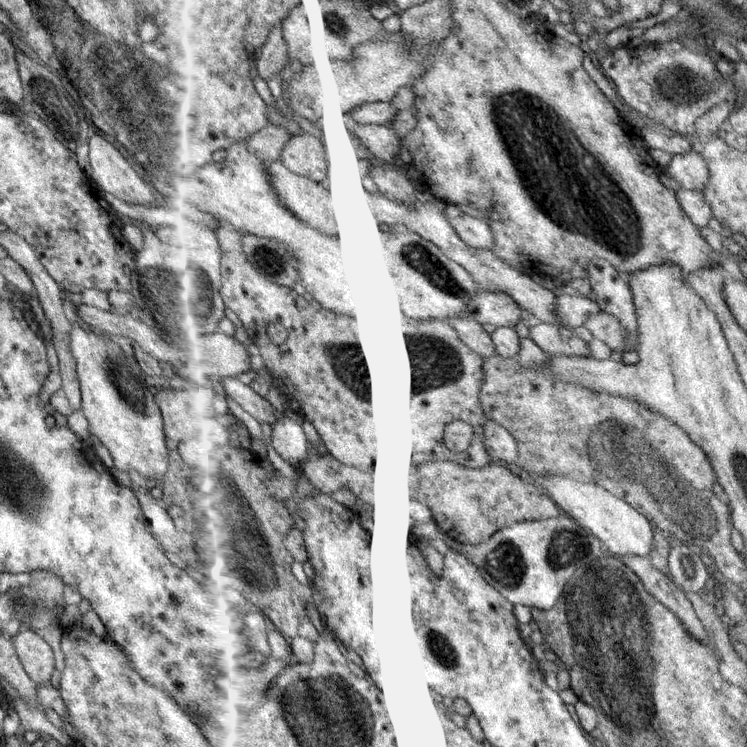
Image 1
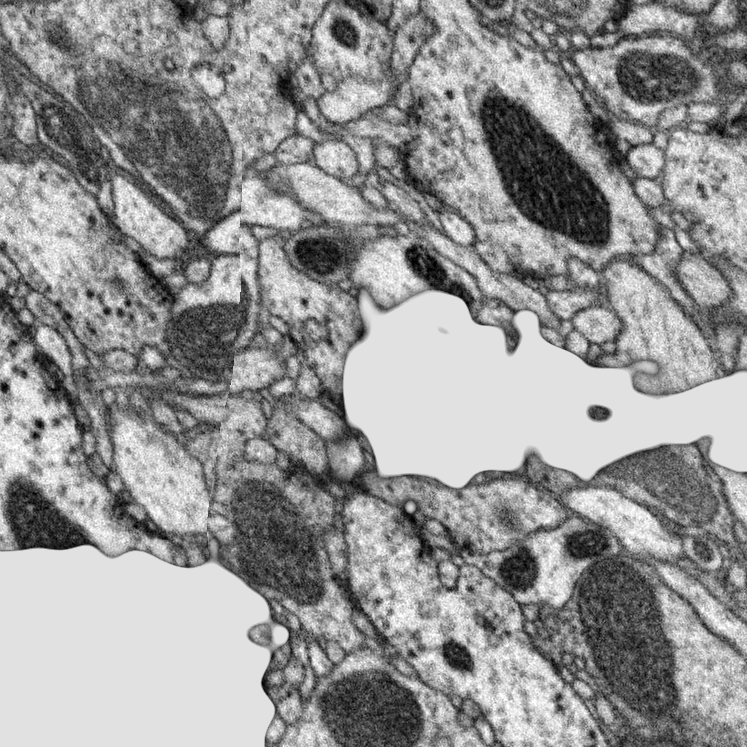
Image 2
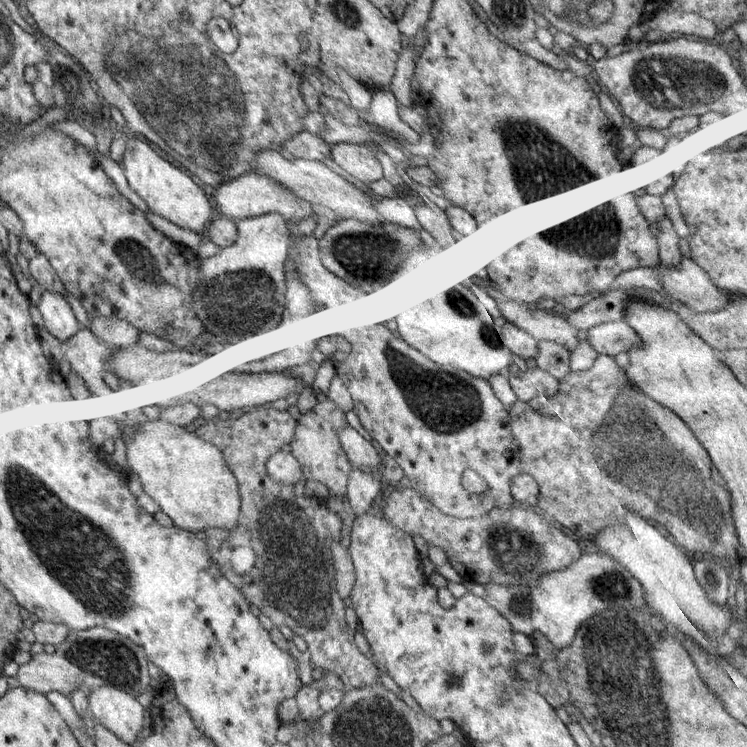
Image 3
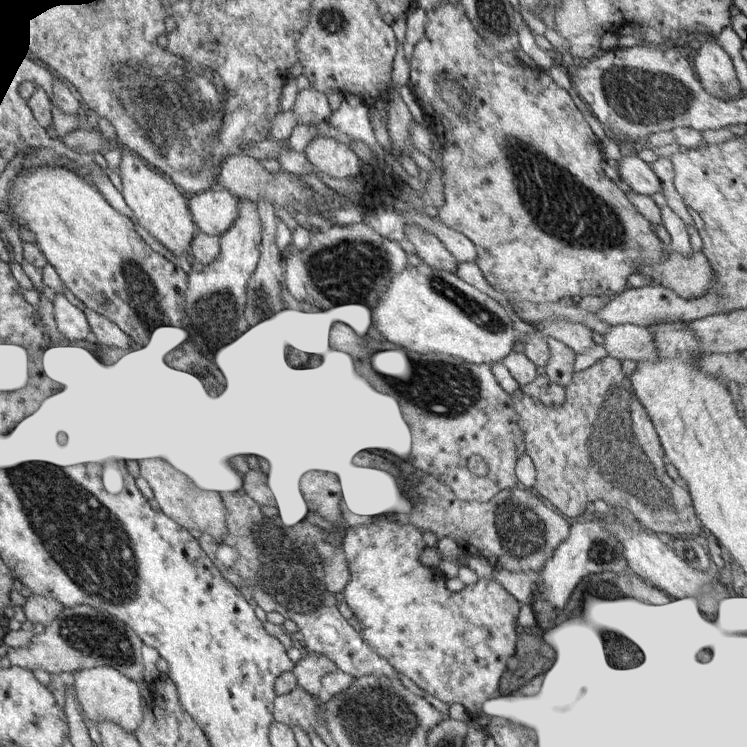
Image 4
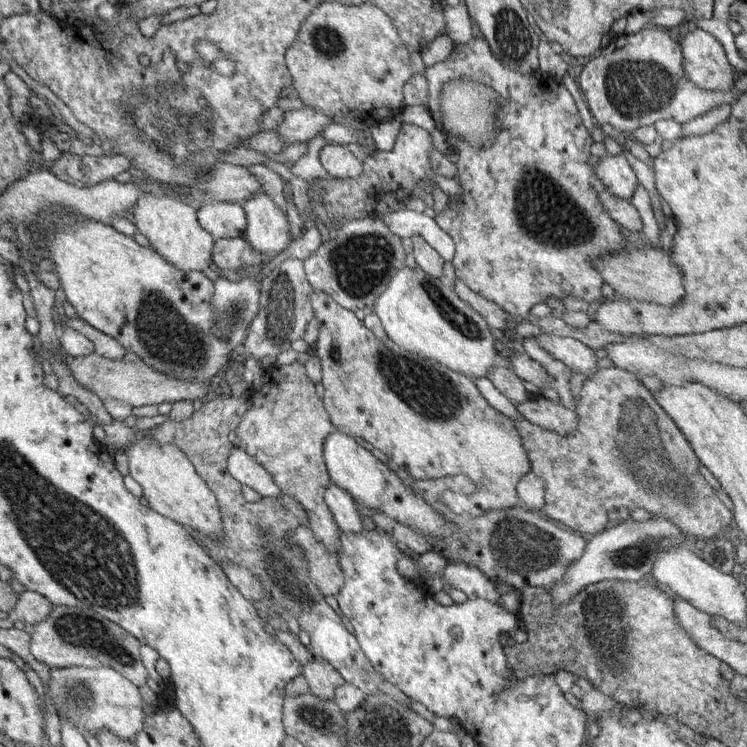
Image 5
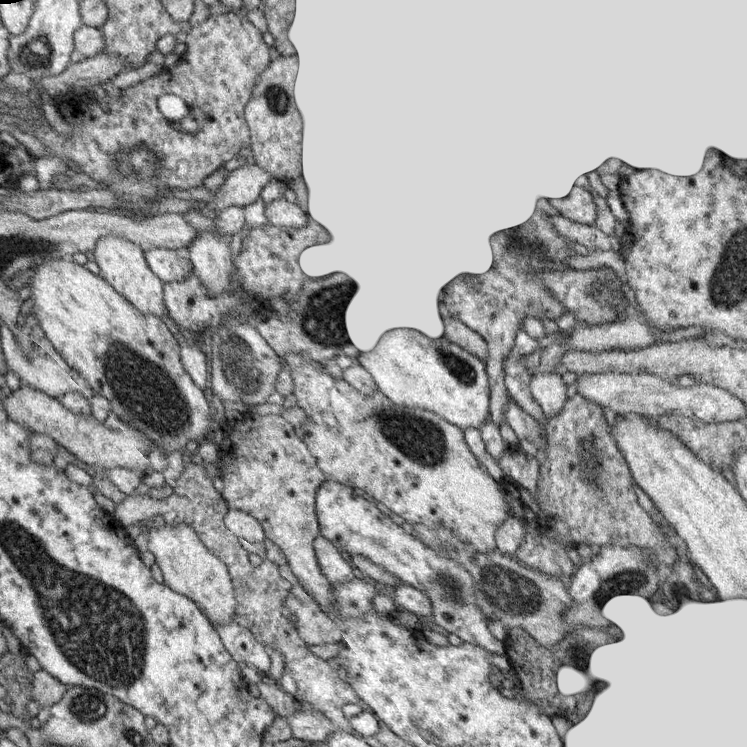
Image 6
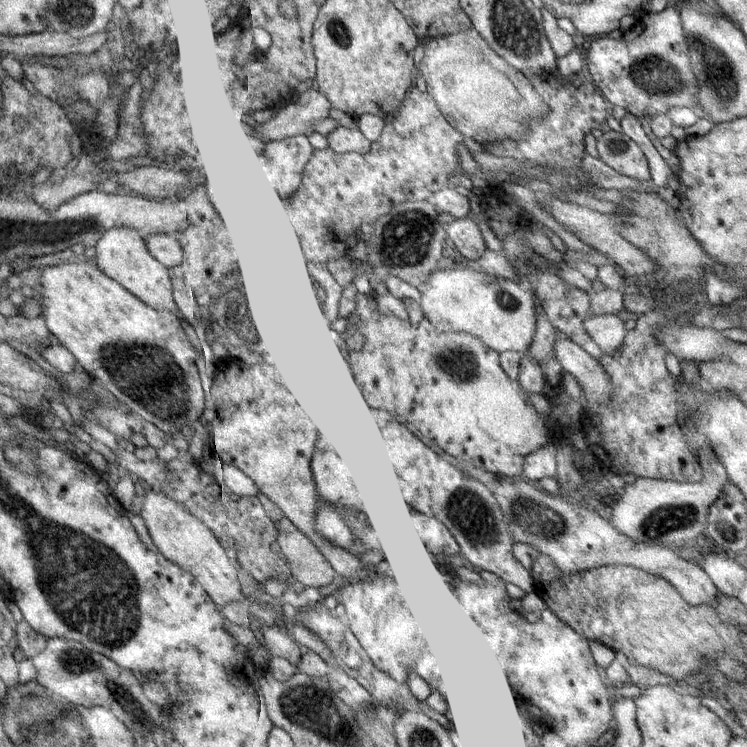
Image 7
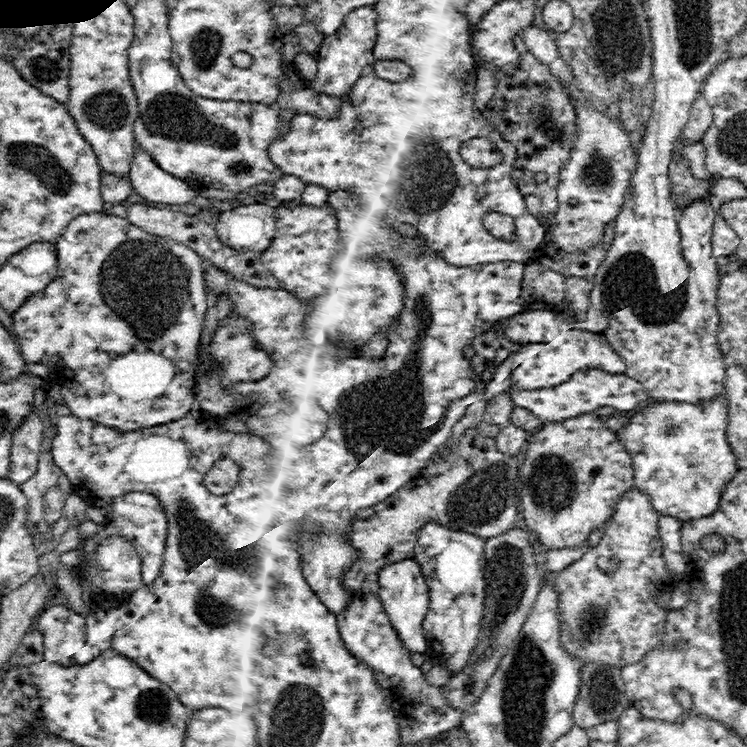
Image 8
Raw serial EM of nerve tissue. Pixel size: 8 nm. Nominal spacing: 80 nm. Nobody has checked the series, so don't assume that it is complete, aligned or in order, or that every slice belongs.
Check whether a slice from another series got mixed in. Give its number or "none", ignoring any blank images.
8

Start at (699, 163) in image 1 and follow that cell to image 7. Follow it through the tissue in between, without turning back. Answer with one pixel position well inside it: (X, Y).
(617, 151)

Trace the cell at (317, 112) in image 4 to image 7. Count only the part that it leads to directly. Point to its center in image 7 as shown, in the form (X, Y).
(296, 120)

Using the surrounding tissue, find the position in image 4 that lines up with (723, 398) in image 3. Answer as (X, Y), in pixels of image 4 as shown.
(701, 400)

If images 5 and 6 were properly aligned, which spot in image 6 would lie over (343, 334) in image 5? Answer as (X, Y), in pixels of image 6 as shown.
(315, 387)

